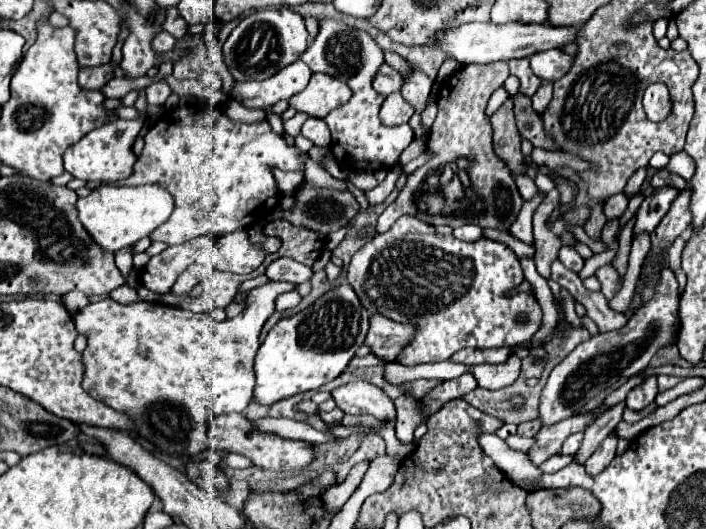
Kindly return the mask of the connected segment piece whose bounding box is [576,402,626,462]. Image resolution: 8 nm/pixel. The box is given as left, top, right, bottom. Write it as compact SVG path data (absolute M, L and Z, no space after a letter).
M624 402L612 406L612 408L606 410L602 416L598 416L598 420L596 420L590 428L586 428L584 442L582 442L580 450L576 452L576 462L584 462L584 460L600 446L600 442L618 426L618 422L622 420L624 408L626 408Z

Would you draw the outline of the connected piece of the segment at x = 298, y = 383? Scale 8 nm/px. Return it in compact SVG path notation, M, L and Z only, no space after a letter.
M344 282L326 292L304 312L280 320L260 344L254 360L254 400L272 406L284 398L318 390L340 376L352 360L368 332L368 312L362 308L356 292Z

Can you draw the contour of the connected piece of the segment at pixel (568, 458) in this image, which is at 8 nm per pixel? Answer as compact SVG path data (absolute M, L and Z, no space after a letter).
M554 454L554 456L550 456L550 458L540 466L540 470L542 470L544 474L552 474L552 472L558 472L558 470L562 470L564 466L568 466L572 460L574 460L574 454Z

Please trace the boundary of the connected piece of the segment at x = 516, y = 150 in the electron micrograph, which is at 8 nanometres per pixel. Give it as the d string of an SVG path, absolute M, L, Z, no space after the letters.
M504 102L490 118L494 128L494 150L510 166L512 174L524 172L524 156L520 152L520 134L516 128L512 102Z

